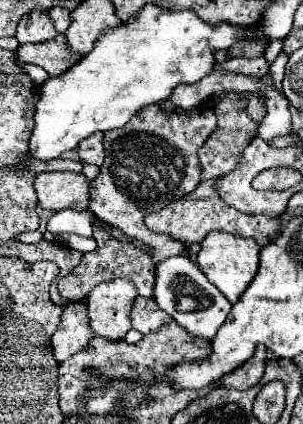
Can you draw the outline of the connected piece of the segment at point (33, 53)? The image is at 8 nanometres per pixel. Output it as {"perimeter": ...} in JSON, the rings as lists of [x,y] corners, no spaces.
{"perimeter":[[[57,35],[51,41],[21,45],[19,59],[23,63],[33,63],[45,69],[49,75],[59,75],[65,73],[69,67],[73,67],[81,59],[81,55],[69,49],[65,35]]]}

